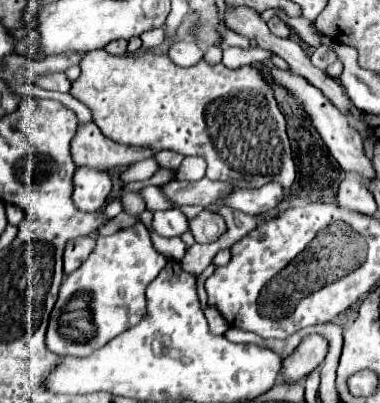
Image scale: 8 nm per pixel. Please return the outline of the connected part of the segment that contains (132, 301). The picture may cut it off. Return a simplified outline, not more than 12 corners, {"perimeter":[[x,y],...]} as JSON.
{"perimeter":[[140,222],[60,286],[46,346],[86,356],[136,326],[168,260]]}

